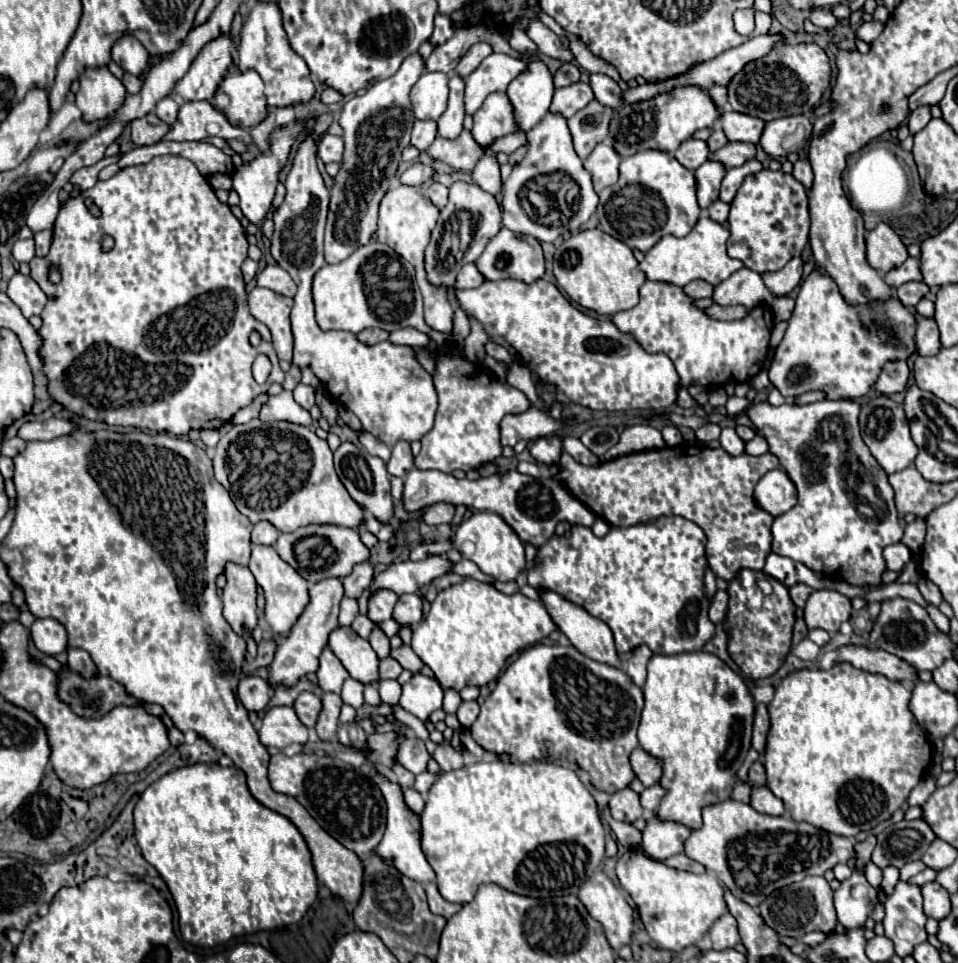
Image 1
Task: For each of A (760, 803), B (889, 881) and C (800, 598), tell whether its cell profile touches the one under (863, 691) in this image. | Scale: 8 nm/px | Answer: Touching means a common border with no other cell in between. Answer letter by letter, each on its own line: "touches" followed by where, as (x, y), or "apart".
A: touches (777, 797)
B: apart
C: apart

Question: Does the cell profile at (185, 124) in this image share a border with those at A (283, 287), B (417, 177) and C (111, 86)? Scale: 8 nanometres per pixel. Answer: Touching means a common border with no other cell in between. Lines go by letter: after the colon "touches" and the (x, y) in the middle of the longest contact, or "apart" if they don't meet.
A: apart
B: apart
C: apart

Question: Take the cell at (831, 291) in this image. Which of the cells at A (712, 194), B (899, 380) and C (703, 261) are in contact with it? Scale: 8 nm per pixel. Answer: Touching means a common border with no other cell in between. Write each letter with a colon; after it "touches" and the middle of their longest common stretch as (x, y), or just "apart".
A: apart
B: touches (882, 370)
C: apart

